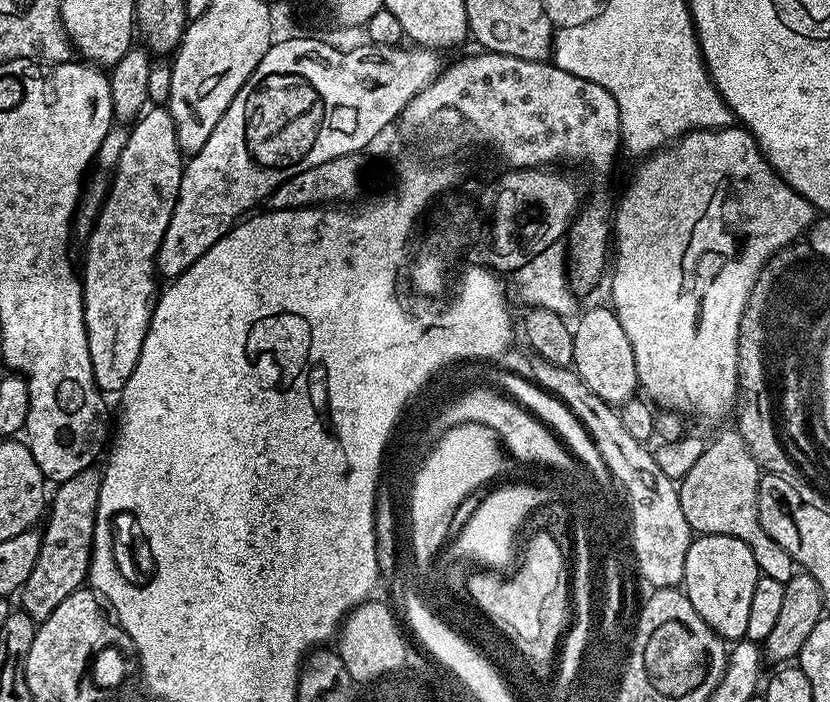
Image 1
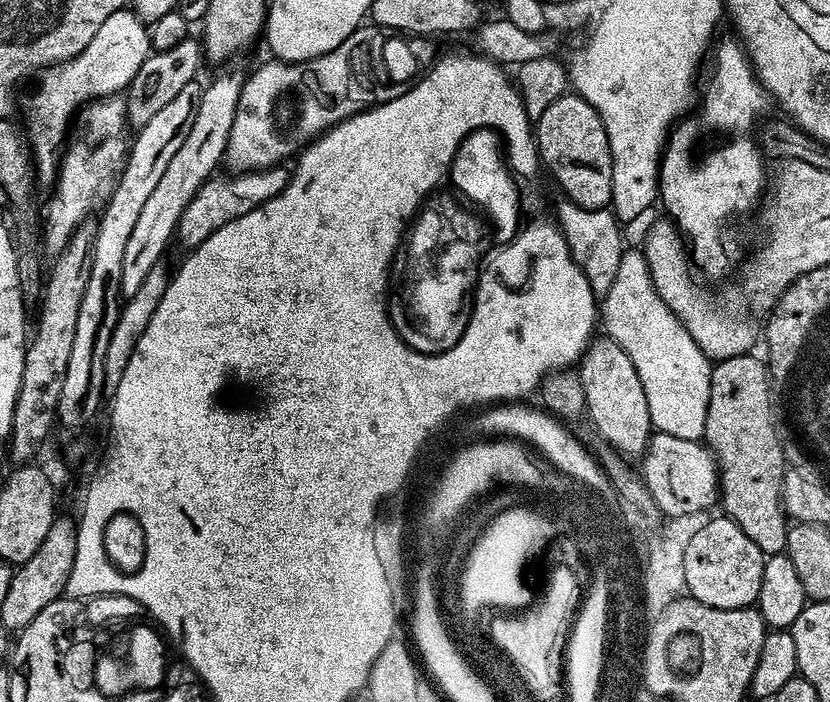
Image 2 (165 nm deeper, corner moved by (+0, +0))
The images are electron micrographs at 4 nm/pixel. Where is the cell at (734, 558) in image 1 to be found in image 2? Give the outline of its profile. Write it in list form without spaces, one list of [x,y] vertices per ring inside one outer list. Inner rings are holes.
[[[723,514],[713,515],[706,522],[702,530],[698,530],[690,539],[690,544],[686,547],[684,563],[682,565],[685,574],[684,587],[687,595],[693,600],[702,602],[711,608],[721,608],[722,610],[734,610],[735,608],[753,607],[758,598],[758,590],[762,590],[762,570],[766,557],[746,534],[733,521]]]

